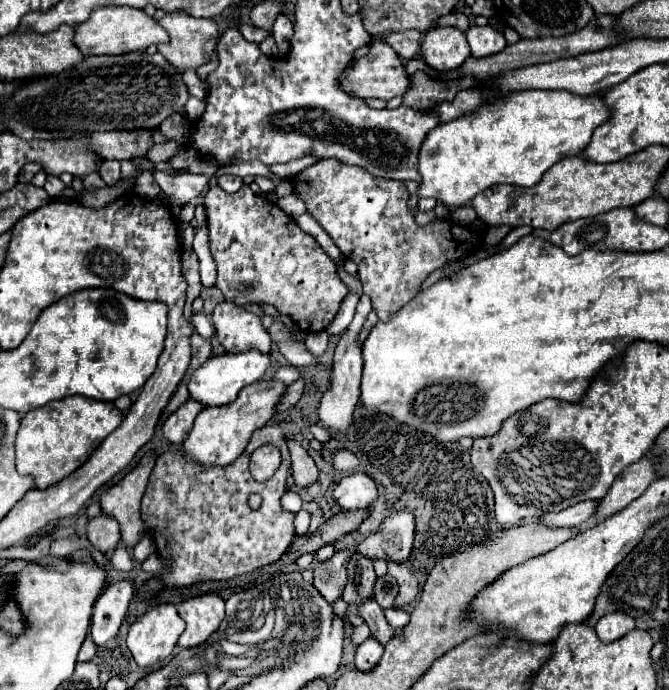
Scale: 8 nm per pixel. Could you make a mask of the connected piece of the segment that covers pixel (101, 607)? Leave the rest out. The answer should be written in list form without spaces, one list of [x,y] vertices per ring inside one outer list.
[[[116,581],[104,587],[100,597],[96,599],[90,637],[98,647],[118,633],[126,617],[132,595],[134,595],[134,587],[130,581]]]

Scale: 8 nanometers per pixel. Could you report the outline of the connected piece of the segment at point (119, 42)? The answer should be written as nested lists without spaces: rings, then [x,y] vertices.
[[[100,7],[94,9],[92,17],[84,21],[84,25],[76,25],[76,45],[84,55],[122,55],[132,51],[146,51],[148,45],[168,43],[166,29],[150,15],[146,15],[144,9],[134,7]]]

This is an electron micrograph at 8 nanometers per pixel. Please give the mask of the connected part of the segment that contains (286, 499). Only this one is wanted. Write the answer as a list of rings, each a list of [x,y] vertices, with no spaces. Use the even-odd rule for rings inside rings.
[[[288,489],[288,491],[284,493],[284,497],[282,497],[282,505],[284,505],[284,509],[288,509],[288,511],[292,511],[292,513],[298,513],[300,507],[302,507],[302,499],[300,499],[300,495],[298,495],[296,491]]]

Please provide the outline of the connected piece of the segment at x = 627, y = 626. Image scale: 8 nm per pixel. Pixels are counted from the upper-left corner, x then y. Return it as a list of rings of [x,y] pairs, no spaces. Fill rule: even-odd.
[[[608,613],[594,627],[596,635],[604,643],[612,643],[612,641],[624,637],[626,633],[630,633],[632,629],[634,629],[634,619],[624,613]]]

